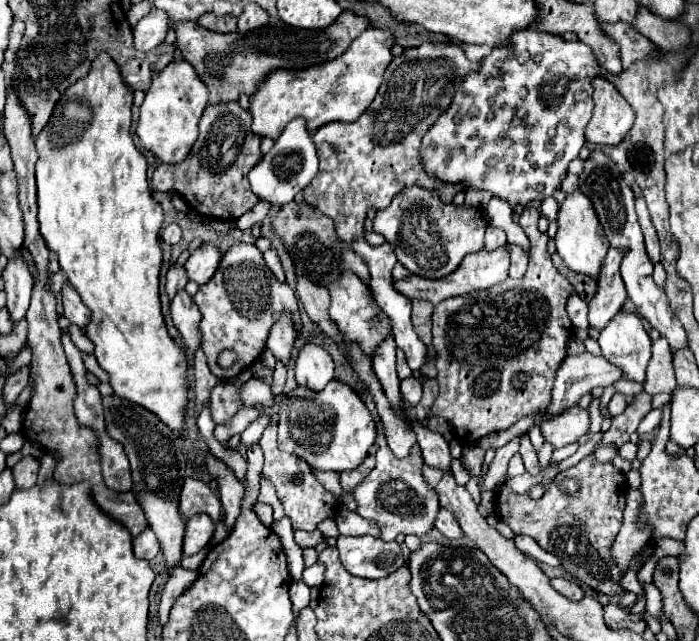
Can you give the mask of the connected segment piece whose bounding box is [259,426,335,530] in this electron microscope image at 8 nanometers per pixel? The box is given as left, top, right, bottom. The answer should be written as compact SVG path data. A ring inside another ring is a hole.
M269 426L263 432L259 444L265 454L263 474L275 484L277 496L285 508L287 518L293 524L293 530L315 530L319 522L335 516L335 496L317 482L317 478L311 474L309 464L305 464L305 460L297 460L297 456L289 456L287 452L281 452L277 448L277 426Z

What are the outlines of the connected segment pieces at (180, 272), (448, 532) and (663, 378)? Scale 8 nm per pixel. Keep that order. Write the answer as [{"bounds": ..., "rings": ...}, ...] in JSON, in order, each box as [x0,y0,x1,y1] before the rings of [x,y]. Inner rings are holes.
[{"bounds":[165,264,187,298],"rings":[[[171,264],[169,272],[167,272],[167,284],[165,284],[169,298],[173,298],[177,290],[185,288],[185,284],[187,284],[187,274],[185,274],[185,268],[183,268],[183,266],[179,266],[179,264]]]},{"bounds":[435,508,463,540],"rings":[[[439,508],[435,526],[437,526],[437,530],[439,530],[443,536],[447,536],[449,540],[455,540],[455,538],[461,538],[461,536],[463,536],[463,532],[461,532],[455,516],[449,514],[445,508]]]},{"bounds":[645,338,677,396],"rings":[[[657,338],[651,348],[651,360],[645,376],[645,392],[655,396],[659,392],[671,392],[675,386],[677,386],[677,380],[671,364],[669,344],[665,338]]]}]

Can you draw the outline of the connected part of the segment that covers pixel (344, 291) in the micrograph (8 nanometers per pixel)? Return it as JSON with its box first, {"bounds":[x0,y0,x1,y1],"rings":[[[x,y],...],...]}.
{"bounds":[329,272,391,356],"rings":[[[343,272],[335,282],[331,282],[329,294],[331,294],[331,308],[329,308],[331,320],[337,324],[345,340],[361,344],[365,354],[371,356],[373,348],[377,348],[377,344],[387,334],[391,334],[389,318],[385,318],[385,312],[381,312],[379,308],[369,308],[369,298],[365,296],[365,284],[361,284],[361,280],[353,272]]]}

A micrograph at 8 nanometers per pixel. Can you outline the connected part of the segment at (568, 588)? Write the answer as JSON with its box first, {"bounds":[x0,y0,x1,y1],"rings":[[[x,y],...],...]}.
{"bounds":[551,578,585,600],"rings":[[[553,578],[551,580],[551,586],[565,598],[569,600],[581,600],[585,596],[585,592],[581,590],[581,586],[577,582],[571,582],[567,578]]]}

